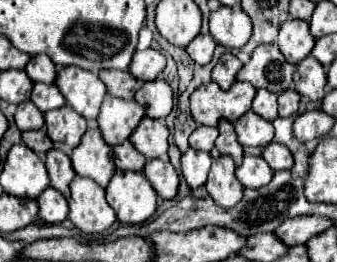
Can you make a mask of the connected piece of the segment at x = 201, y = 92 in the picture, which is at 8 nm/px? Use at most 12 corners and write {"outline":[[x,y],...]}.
{"outline":[[216,82],[190,96],[198,124],[236,122],[252,106],[256,88],[234,82]]}

